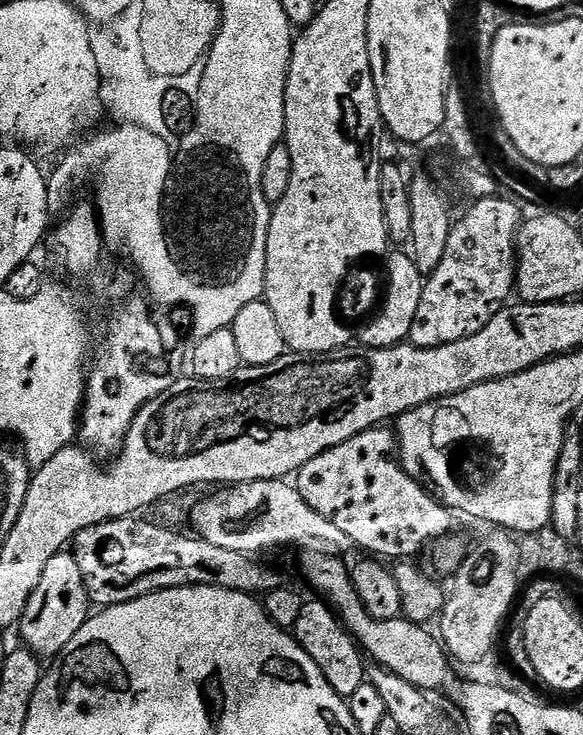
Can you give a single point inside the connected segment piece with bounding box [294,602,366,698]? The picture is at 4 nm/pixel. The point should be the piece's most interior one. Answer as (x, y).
(319, 631)

